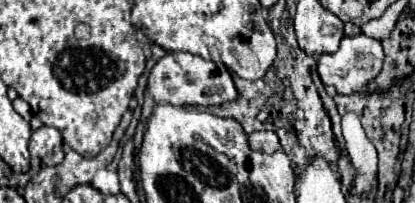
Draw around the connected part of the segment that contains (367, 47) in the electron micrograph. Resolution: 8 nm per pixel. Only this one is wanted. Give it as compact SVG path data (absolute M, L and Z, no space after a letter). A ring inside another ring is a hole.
M352 21L346 23L344 29L346 35L354 35L354 37L344 37L340 41L338 51L334 53L322 53L318 57L318 75L324 81L324 85L332 85L338 93L342 95L350 95L356 91L362 91L382 69L382 61L384 61L384 53L382 53L382 45L376 39L370 39L366 35L360 33L360 27ZM360 33L360 35L358 35Z

